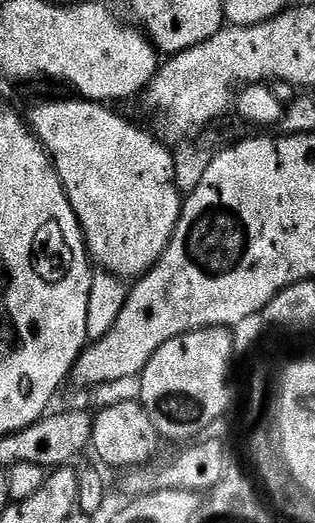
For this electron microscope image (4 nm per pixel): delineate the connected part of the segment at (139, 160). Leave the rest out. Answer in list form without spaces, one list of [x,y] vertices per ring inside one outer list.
[[[85,98],[73,99],[50,100],[32,109],[28,115],[30,130],[54,161],[68,202],[82,227],[91,261],[101,271],[111,272],[119,278],[141,278],[154,269],[164,254],[182,213],[184,196],[178,189],[174,173],[175,153],[169,152],[165,148],[167,145],[153,131],[145,132],[129,124],[124,117],[109,112],[106,109],[109,107]]]

